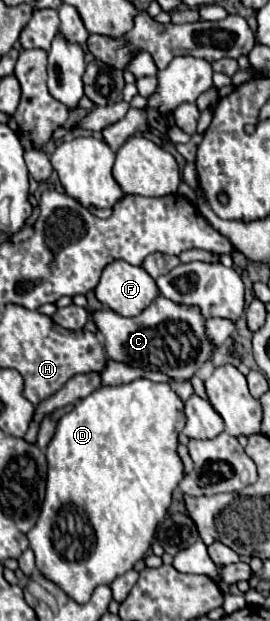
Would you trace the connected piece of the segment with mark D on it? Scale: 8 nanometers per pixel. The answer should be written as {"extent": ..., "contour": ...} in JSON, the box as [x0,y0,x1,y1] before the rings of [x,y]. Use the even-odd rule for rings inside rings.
{"extent":[27,378,185,604],"contour":[[[147,378],[133,380],[123,386],[101,386],[87,398],[79,400],[75,408],[65,414],[55,430],[53,440],[45,448],[49,472],[47,472],[47,496],[37,524],[27,532],[31,550],[35,552],[37,570],[51,582],[55,582],[69,598],[85,604],[91,592],[99,584],[111,584],[117,576],[125,574],[139,562],[151,548],[151,541],[159,520],[167,514],[171,494],[183,478],[183,462],[177,456],[177,434],[185,426],[183,402],[165,384],[151,382]],[[63,506],[75,506],[87,518],[91,530],[79,530],[79,546],[63,540],[55,534],[55,518]]]}

